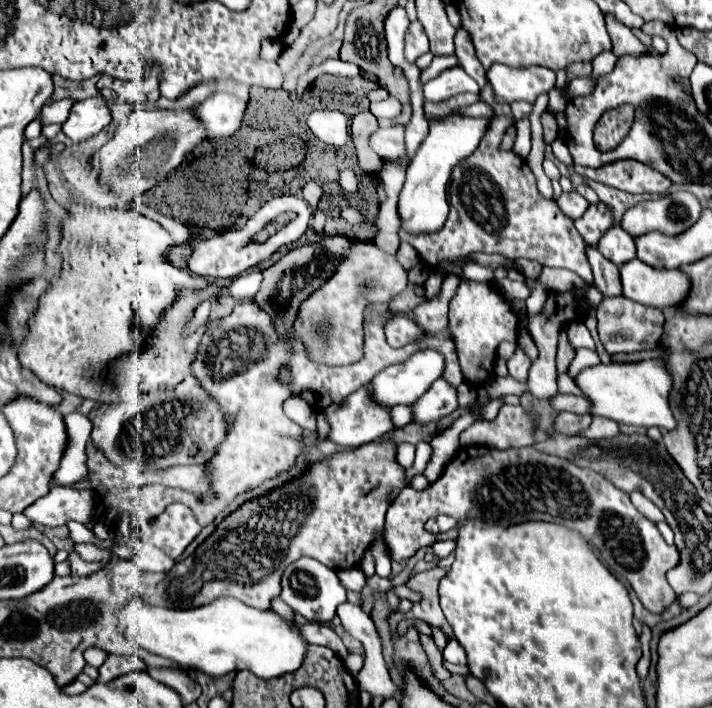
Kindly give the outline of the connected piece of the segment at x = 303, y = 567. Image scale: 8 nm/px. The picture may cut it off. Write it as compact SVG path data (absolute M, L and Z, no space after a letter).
M300 557L292 565L288 565L282 575L280 599L284 599L298 615L308 621L330 621L336 615L336 607L346 601L346 589L334 569L316 559Z

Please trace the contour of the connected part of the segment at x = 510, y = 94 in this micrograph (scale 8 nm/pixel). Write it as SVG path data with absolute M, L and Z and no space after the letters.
M492 65L488 69L488 81L494 87L494 93L512 103L516 99L526 99L534 103L538 95L548 93L554 87L556 75L546 67L528 67L528 69L514 69L508 65Z

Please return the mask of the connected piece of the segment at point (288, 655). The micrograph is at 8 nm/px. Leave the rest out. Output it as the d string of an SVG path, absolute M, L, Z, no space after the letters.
M134 595L118 609L116 619L118 631L142 649L214 677L248 669L262 679L272 679L296 671L306 651L306 641L296 633L292 623L280 619L274 611L248 607L232 597L220 597L194 609L168 609L150 605Z

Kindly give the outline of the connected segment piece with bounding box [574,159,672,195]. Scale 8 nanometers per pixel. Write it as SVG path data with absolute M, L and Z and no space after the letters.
M620 159L614 163L606 163L598 169L574 165L574 171L628 193L664 195L672 187L672 181L666 175L662 175L654 167L640 163L636 159Z

